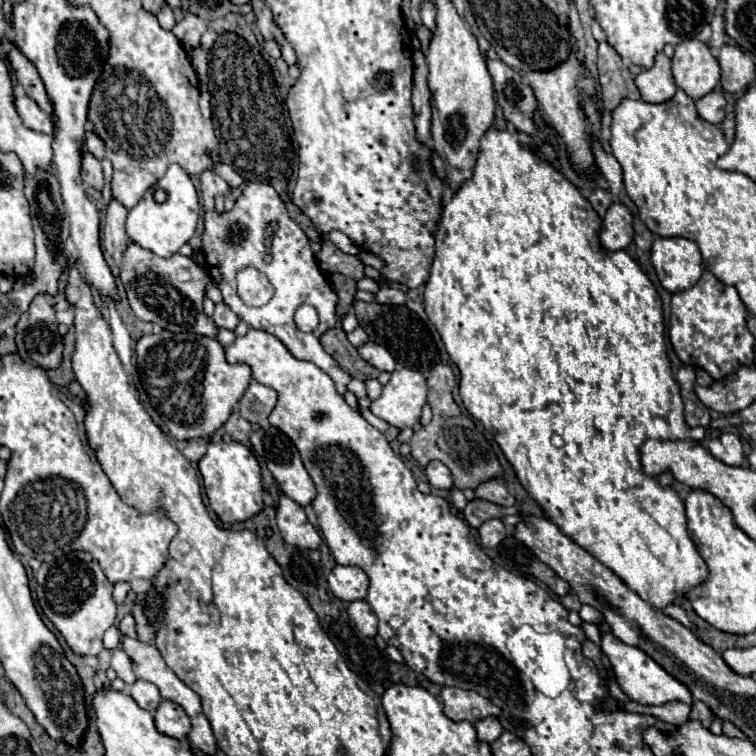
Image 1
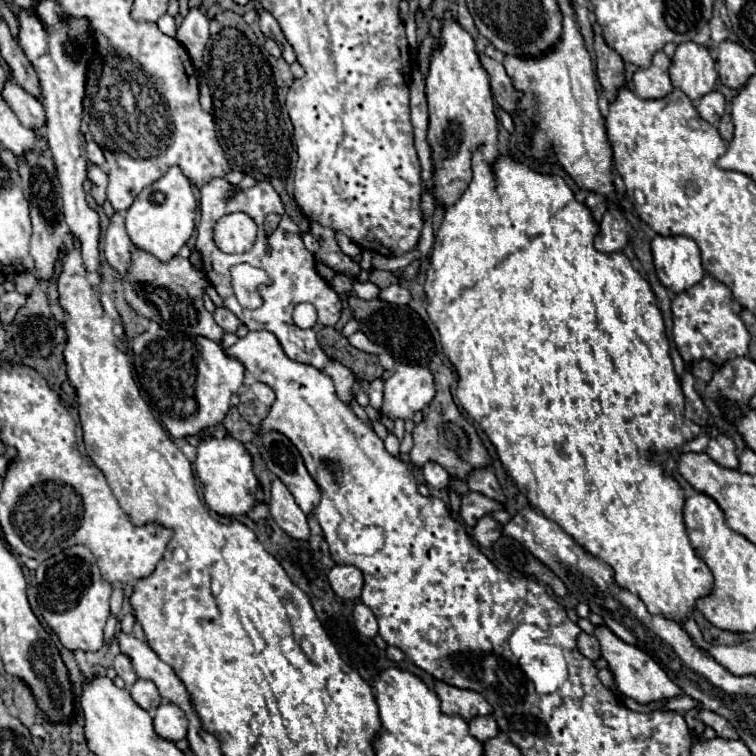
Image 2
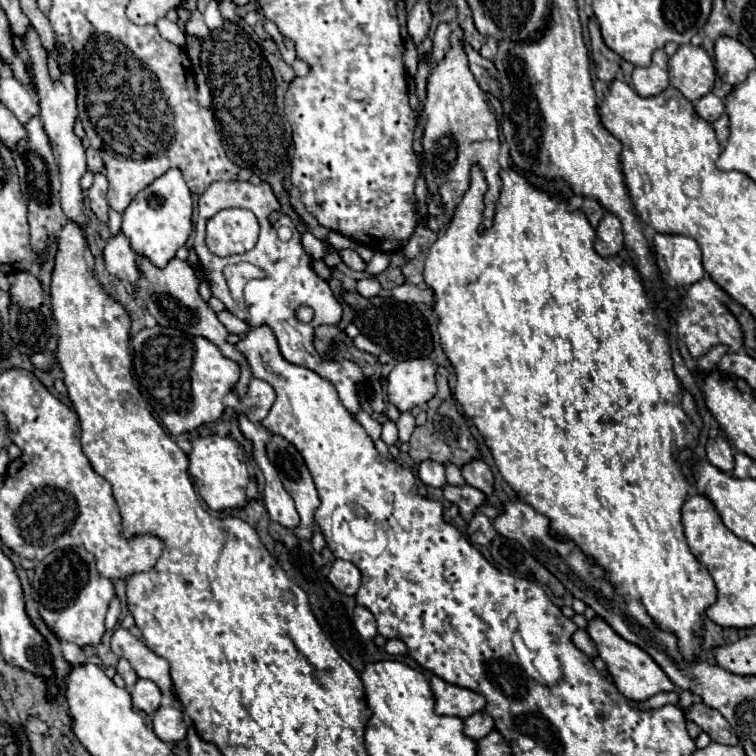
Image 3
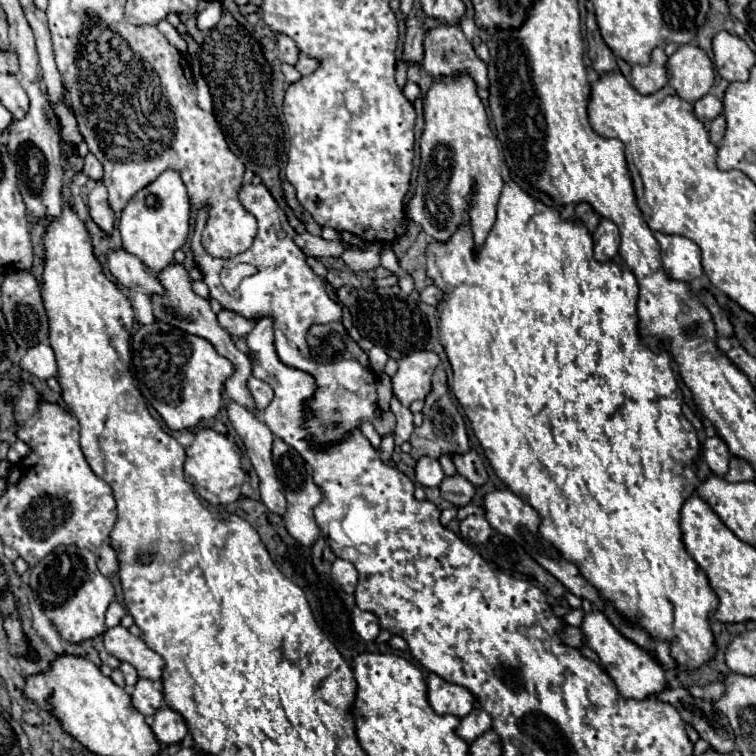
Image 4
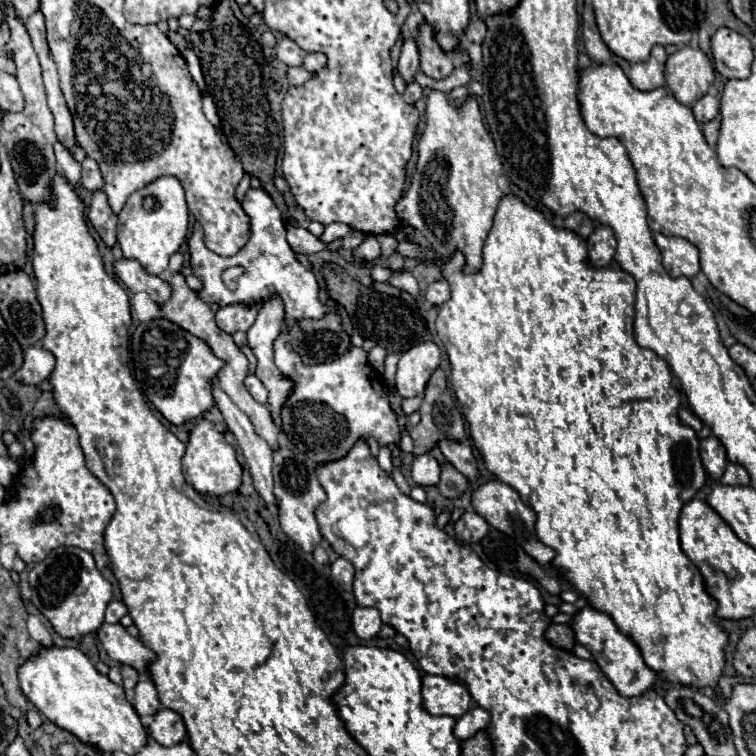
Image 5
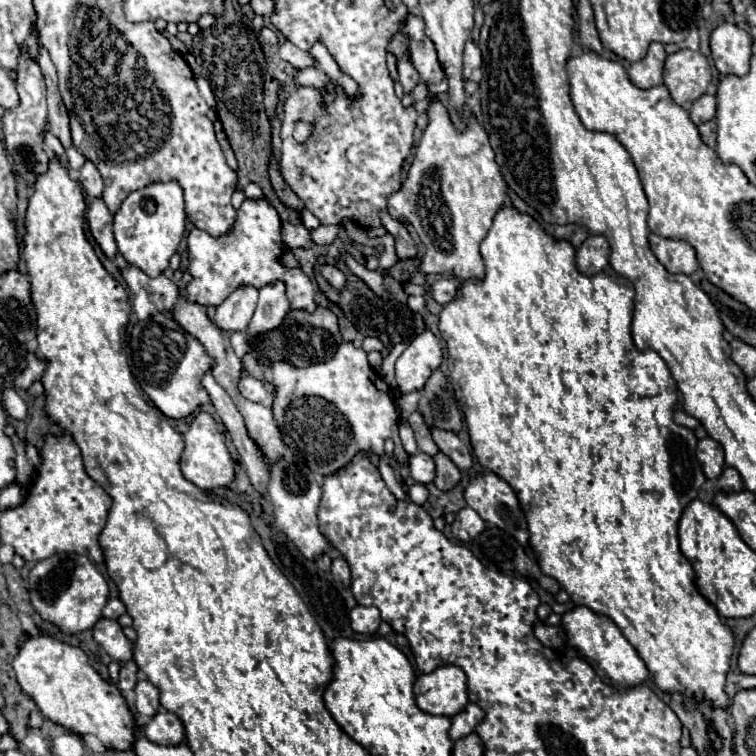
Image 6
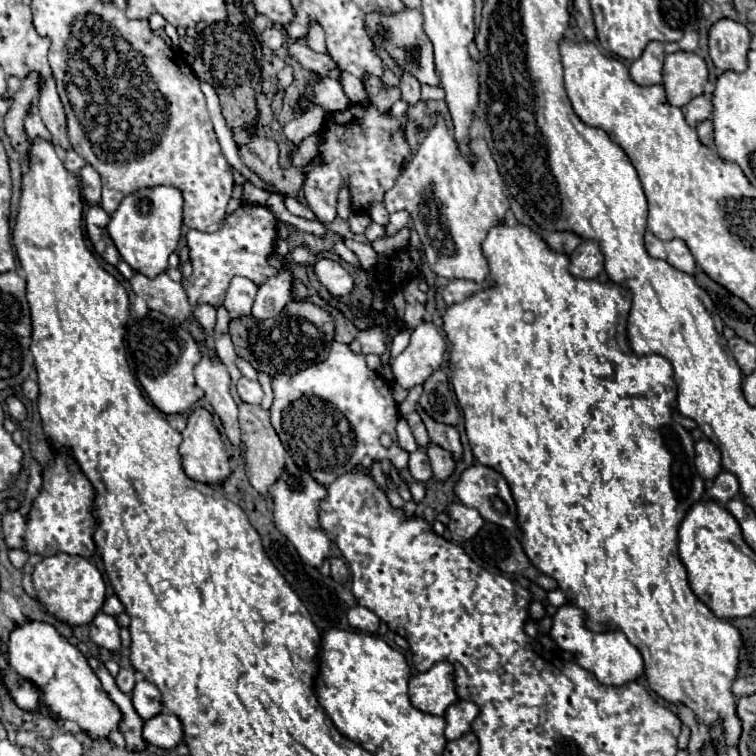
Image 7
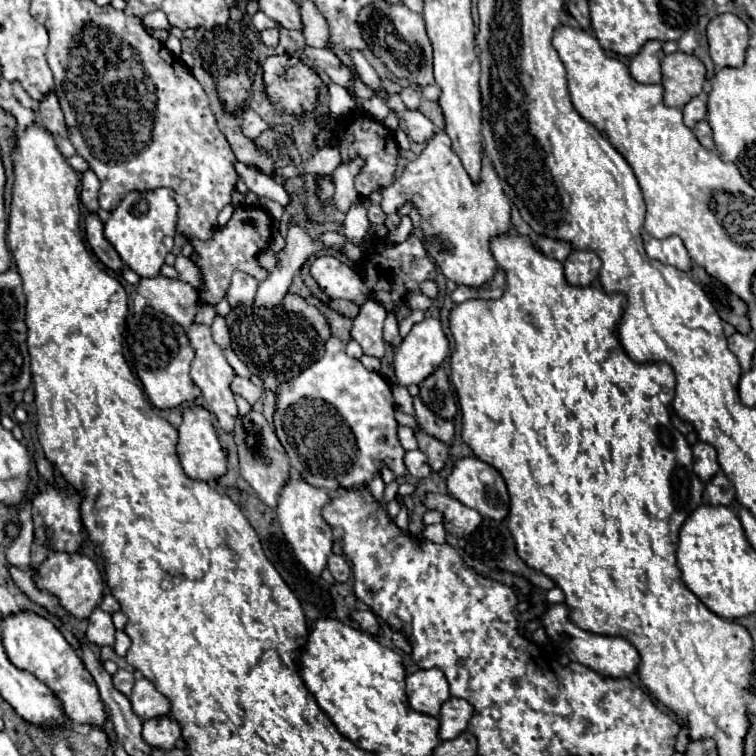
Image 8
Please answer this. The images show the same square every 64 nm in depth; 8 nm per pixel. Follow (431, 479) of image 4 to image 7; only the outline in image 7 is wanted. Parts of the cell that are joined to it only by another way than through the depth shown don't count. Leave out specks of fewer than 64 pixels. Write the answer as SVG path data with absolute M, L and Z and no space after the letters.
M418 448L416 452L410 454L410 460L408 460L408 470L412 474L414 480L418 482L426 482L432 478L432 468L428 464L428 456L422 448Z

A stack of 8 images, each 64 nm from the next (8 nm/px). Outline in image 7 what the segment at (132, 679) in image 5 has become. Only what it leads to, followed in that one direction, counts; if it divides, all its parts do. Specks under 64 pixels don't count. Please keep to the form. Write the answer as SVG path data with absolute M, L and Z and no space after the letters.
M120 668L118 676L116 676L114 680L116 680L118 688L120 688L124 694L130 694L132 688L134 688L134 684L136 684L136 674L134 674L132 668Z

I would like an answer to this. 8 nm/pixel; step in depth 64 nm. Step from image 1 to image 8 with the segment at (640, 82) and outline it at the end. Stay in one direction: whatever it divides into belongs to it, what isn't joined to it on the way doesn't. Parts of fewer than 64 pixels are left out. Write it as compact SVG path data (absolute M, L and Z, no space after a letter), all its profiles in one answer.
M648 40L630 62L632 78L640 84L658 84L662 78L662 74L660 74L662 58L664 58L662 42Z

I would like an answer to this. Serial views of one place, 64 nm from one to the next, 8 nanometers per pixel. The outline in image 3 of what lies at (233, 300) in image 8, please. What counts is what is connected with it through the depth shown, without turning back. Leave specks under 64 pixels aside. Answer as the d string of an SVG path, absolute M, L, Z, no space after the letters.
M222 310L220 314L218 314L218 320L226 326L226 330L228 332L232 332L232 334L244 334L244 332L250 332L252 328L244 322L244 320L240 320L240 318L236 318L232 312L228 312L228 310Z

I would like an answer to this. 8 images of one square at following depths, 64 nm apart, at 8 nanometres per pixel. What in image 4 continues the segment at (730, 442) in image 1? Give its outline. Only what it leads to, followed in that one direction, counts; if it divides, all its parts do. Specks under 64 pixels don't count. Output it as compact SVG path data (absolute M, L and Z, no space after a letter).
M718 436L706 438L704 444L702 444L702 454L704 454L704 460L708 462L710 470L716 476L724 476L728 472L730 452L728 452L728 446L724 444L722 438L718 438Z

